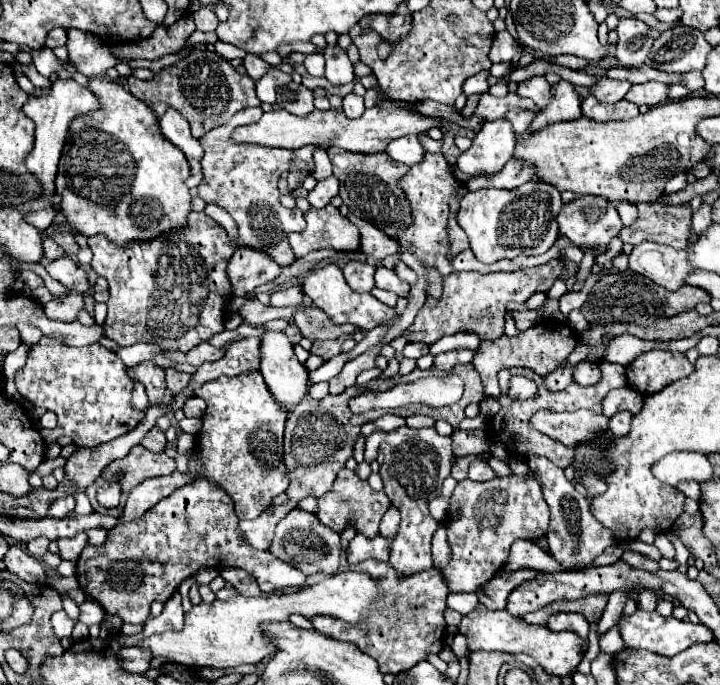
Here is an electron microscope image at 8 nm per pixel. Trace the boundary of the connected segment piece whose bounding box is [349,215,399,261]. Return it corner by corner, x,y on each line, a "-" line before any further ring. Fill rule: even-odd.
349,215
349,221
359,229
359,233
361,233
361,251
369,259
381,261
387,255
399,253
399,243
393,237
387,237
385,233
381,233
381,229
377,229
369,221
363,221
355,215

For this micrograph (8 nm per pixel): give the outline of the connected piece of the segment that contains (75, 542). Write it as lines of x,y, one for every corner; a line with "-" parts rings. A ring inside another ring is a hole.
81,531
81,533
77,533
77,535
71,537
71,539
59,539
57,545
59,545
59,553
63,555
63,559
67,559
67,561
77,561
77,557
79,557
81,551
83,551
83,547
87,545
87,535

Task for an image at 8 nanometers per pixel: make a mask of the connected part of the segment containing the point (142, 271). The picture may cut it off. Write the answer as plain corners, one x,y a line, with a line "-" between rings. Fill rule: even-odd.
191,211
185,229
163,233
157,241
131,241
121,249
105,235
93,235
87,245
93,251
93,271
109,283
105,335
121,347
145,341
187,353
225,331
225,305
231,299
225,269
237,245
215,219

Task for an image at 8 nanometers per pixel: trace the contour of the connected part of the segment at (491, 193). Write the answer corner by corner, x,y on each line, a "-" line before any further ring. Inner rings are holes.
529,181
517,189
509,189
509,191
497,191
497,189
477,189
477,191
469,191
467,195
463,195
461,199
461,209
457,215
457,223
459,227
467,233
469,237
469,245
473,255
481,261
481,263
495,263
499,259
515,259
519,255
541,255
545,251
549,251
553,247
553,243
559,237
559,229
557,229
557,213
561,211
563,201
559,191
543,181

